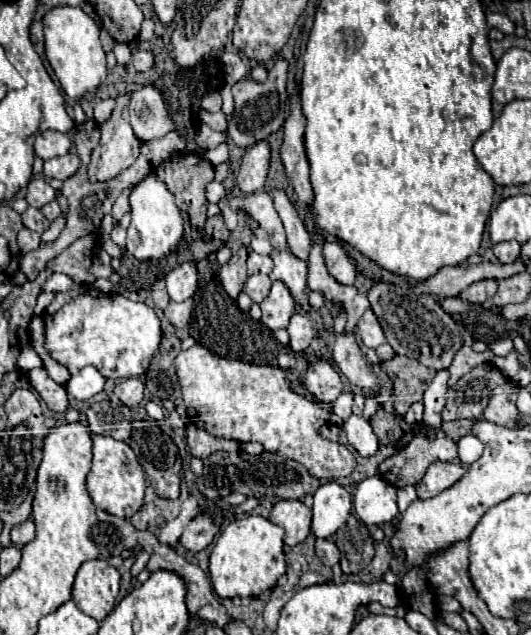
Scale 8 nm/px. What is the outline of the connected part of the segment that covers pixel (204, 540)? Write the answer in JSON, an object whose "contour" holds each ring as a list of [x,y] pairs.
{"contour":[[[198,515],[186,525],[180,537],[180,543],[188,551],[202,551],[212,543],[216,533],[218,533],[218,527],[214,525],[214,521],[208,515]]]}

